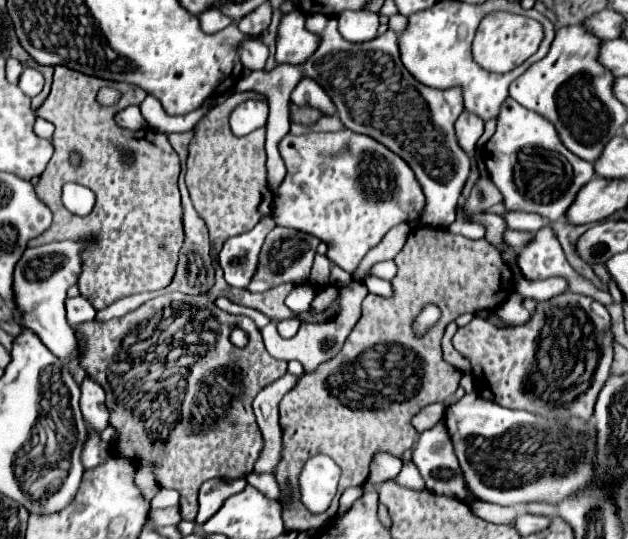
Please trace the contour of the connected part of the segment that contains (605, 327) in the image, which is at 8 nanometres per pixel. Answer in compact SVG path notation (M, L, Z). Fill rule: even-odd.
M564 292L552 300L540 302L532 318L516 328L496 328L482 318L474 318L464 328L458 328L452 344L472 362L472 374L480 396L490 398L504 408L520 408L548 418L590 418L612 364L612 330L606 308L598 300L574 292Z

